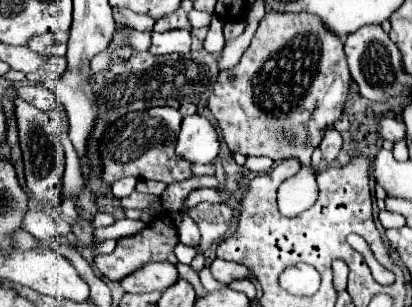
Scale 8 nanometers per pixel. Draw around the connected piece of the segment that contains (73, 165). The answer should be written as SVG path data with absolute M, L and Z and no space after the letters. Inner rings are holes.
M63 131L59 133L59 139L61 139L61 145L65 149L65 155L67 155L67 169L65 169L65 183L63 183L63 195L79 195L81 191L81 185L83 185L83 175L81 175L81 167L79 167L79 157L73 149L73 143L71 139L67 137L67 133L63 135Z

